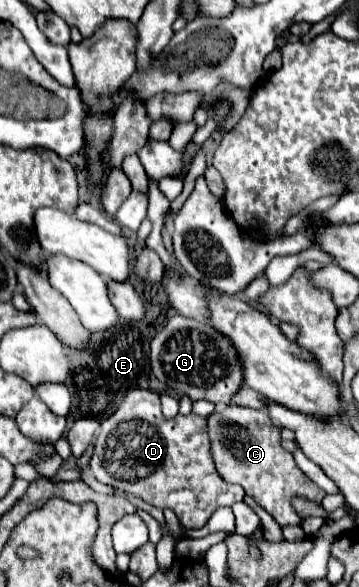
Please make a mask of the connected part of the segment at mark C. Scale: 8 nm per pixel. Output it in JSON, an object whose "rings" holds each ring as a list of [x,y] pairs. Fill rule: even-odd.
{"rings":[[[236,404],[218,406],[214,414],[208,416],[208,436],[212,458],[218,474],[228,484],[240,484],[248,496],[252,496],[280,526],[298,526],[302,516],[294,510],[294,498],[306,498],[312,502],[322,502],[326,492],[318,488],[292,460],[292,454],[282,448],[280,428],[272,424],[266,410],[244,408]]]}

